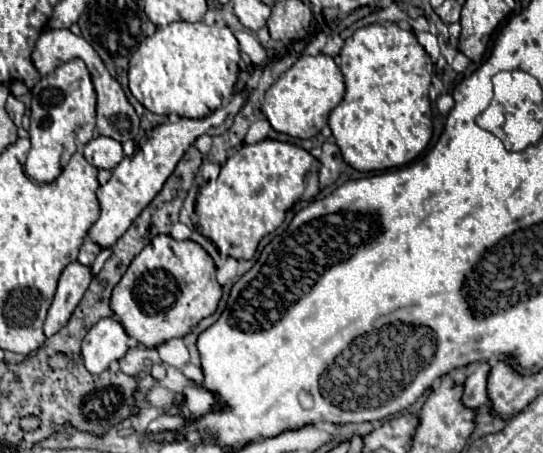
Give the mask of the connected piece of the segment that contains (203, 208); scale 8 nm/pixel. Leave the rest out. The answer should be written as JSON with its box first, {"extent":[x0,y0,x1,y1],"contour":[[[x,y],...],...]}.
{"extent":[196,140,320,260],"contour":[[[262,140],[258,144],[242,144],[232,152],[220,170],[214,186],[202,186],[196,198],[196,214],[200,232],[210,238],[218,250],[228,252],[236,260],[250,260],[256,254],[260,240],[272,234],[286,218],[286,212],[302,200],[312,200],[318,194],[318,168],[320,162],[306,150],[278,140]]]}

